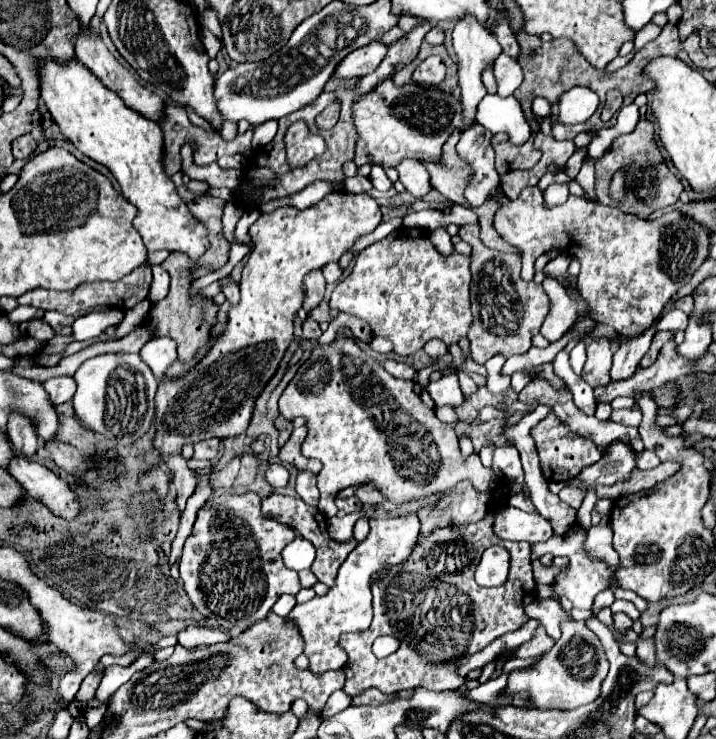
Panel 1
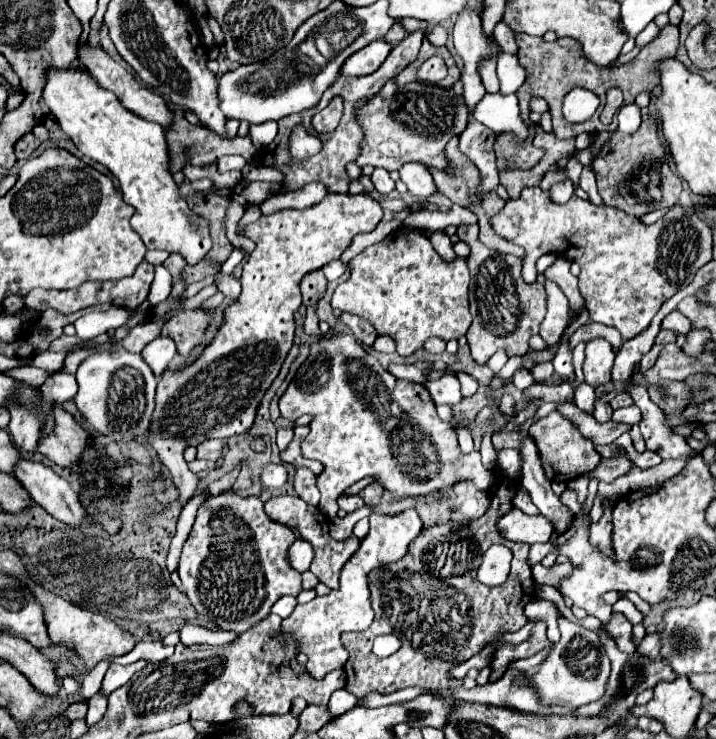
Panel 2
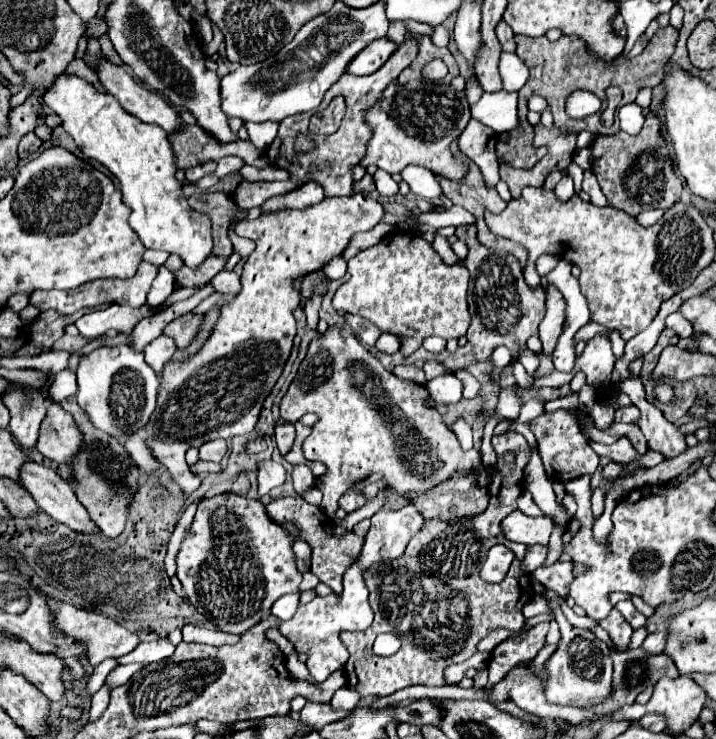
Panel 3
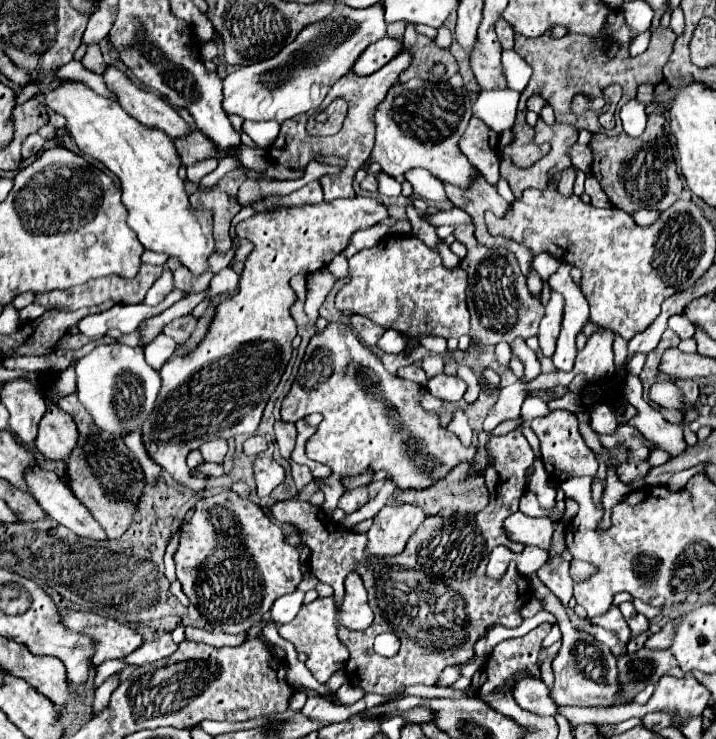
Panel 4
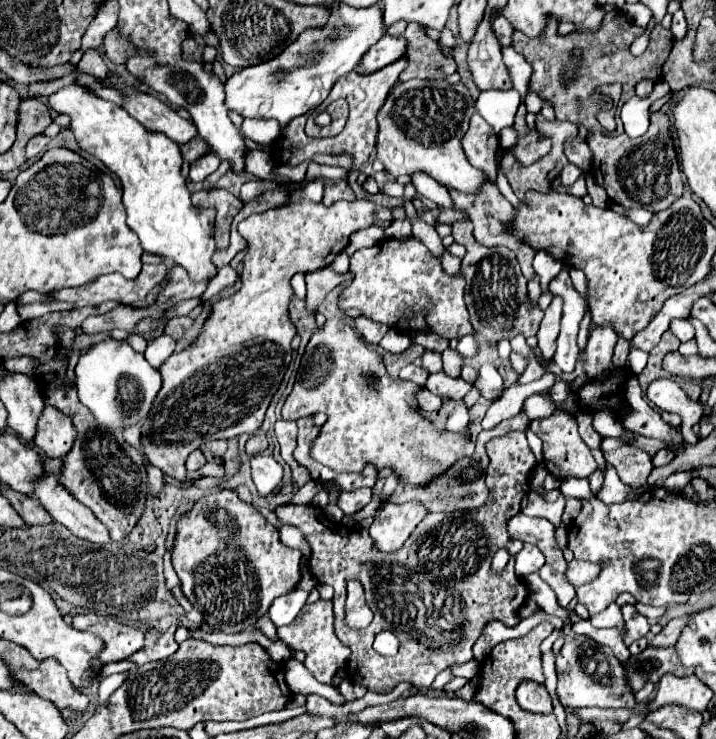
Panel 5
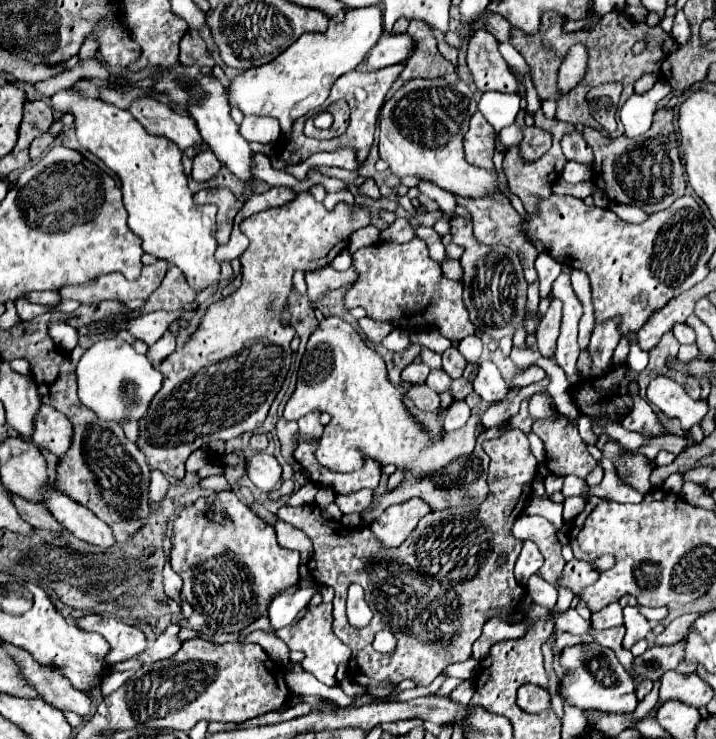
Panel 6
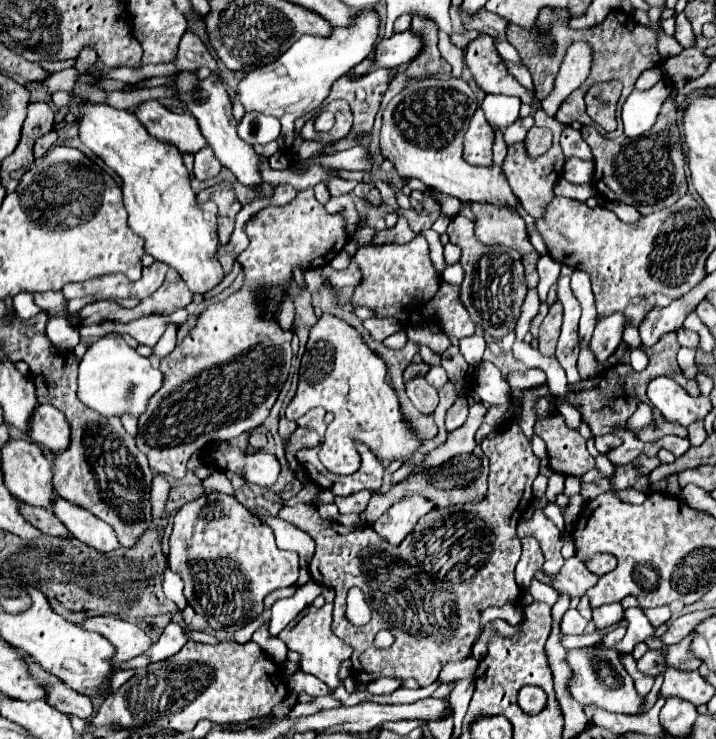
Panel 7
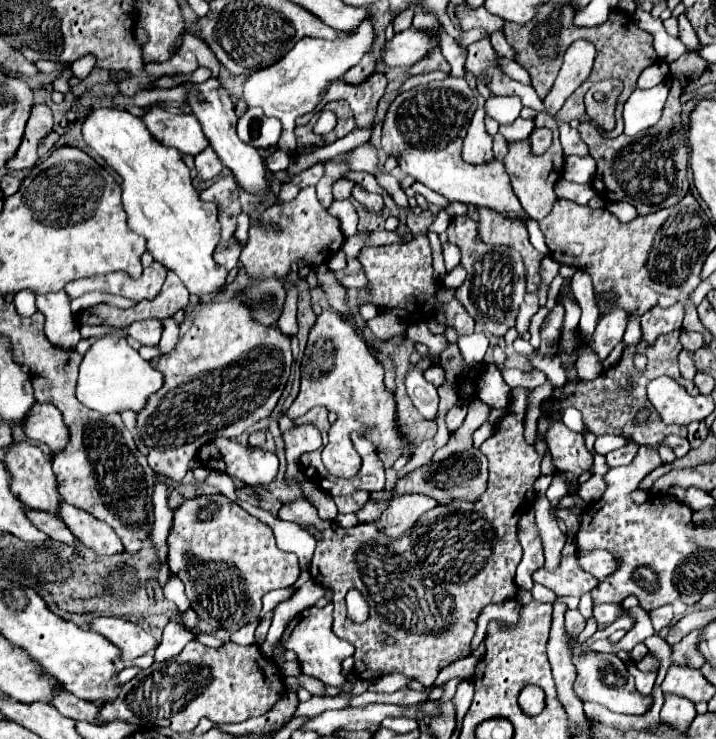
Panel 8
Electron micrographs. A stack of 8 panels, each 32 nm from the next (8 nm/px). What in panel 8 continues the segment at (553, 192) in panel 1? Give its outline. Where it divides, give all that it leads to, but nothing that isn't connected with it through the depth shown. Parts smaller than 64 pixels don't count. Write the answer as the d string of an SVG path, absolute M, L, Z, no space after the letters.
M568 156L564 160L564 172L562 176L570 182L576 182L576 184L586 184L592 180L596 172L596 162L586 156L586 158L580 158L580 156Z

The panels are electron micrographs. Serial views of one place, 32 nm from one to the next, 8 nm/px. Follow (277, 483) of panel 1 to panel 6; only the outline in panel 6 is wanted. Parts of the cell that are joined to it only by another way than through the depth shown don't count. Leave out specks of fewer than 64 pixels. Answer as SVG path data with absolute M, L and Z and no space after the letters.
M258 452L252 458L248 458L248 476L258 486L260 492L268 494L280 482L282 466L274 456Z

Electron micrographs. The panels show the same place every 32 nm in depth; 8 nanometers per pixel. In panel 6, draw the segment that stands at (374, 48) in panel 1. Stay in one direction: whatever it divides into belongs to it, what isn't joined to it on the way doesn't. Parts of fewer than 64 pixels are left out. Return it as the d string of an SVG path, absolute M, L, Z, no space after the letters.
M384 34L378 44L364 58L366 70L380 70L384 66L392 66L398 62L406 62L412 52L412 40L406 34Z

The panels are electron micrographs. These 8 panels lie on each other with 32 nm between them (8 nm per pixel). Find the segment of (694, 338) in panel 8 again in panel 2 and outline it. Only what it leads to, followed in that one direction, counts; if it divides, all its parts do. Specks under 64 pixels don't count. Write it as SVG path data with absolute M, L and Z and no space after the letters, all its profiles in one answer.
M674 310L674 312L670 312L670 314L662 320L662 328L674 330L674 332L680 332L680 334L686 334L688 328L690 328L690 320L688 320L682 312Z

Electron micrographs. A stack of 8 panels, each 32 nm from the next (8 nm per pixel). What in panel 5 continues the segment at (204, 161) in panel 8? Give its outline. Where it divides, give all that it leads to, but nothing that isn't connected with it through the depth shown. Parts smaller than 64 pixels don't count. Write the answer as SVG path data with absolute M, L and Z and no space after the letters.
M208 154L200 160L196 160L192 166L190 166L190 180L192 182L202 182L208 174L212 174L220 164L220 158L216 154Z

